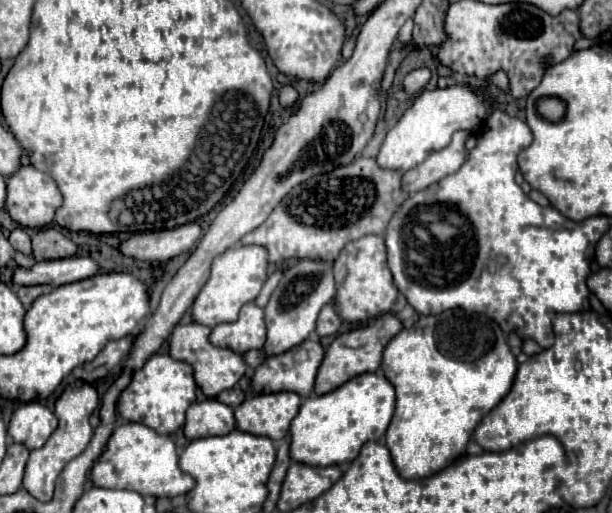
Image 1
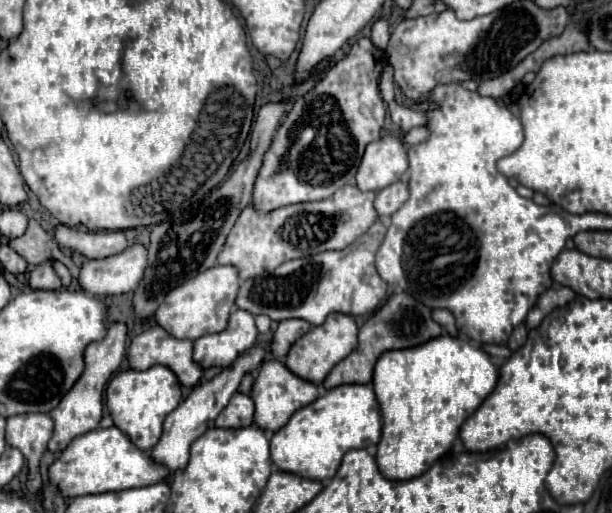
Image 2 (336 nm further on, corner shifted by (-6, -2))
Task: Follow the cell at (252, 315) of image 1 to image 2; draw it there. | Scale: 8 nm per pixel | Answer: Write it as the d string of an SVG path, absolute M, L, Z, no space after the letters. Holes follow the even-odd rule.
M234 310L228 328L218 334L206 334L194 340L194 360L202 368L230 366L238 354L248 350L258 338L254 316L246 310Z

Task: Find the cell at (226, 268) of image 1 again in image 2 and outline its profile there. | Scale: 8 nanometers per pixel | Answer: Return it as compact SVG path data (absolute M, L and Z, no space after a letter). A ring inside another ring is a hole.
M214 266L198 276L190 278L186 284L180 284L166 296L162 308L156 312L156 322L166 328L172 336L196 340L204 334L222 332L228 326L228 318L236 306L236 296L240 290L238 270L234 266Z

